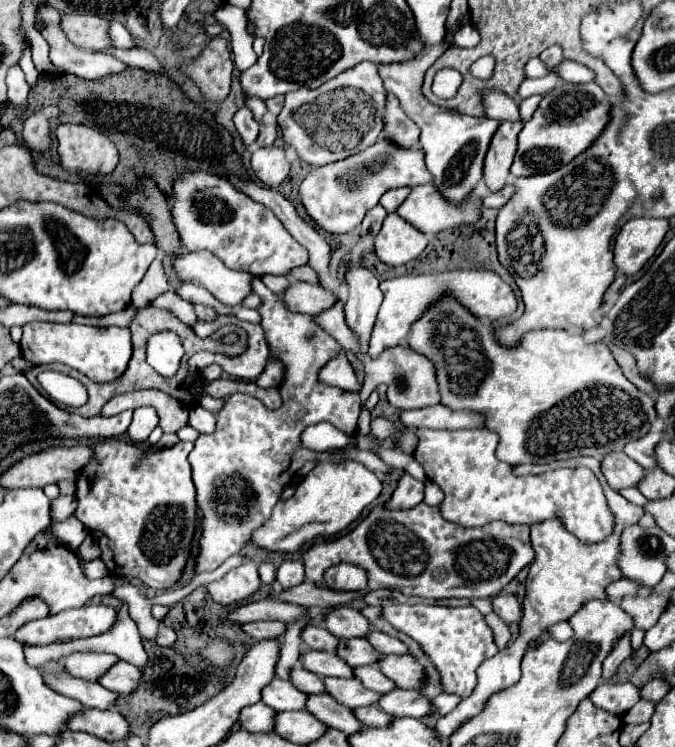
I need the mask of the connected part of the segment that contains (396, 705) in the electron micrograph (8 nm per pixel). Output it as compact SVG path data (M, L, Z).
M396 688L394 692L384 694L378 706L394 718L404 718L404 716L426 718L436 712L434 704L424 694L414 690L404 690L404 688Z

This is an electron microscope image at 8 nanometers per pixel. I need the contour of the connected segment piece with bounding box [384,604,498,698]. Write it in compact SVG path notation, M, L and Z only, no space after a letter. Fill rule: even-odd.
M416 604L404 608L386 606L384 616L394 628L406 632L422 646L422 650L440 670L444 690L458 694L462 698L468 696L476 686L476 668L486 658L492 658L498 652L492 638L492 630L488 628L484 616L474 606L468 608L446 608L428 604Z

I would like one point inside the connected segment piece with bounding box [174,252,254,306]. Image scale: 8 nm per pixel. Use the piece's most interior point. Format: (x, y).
(230, 286)

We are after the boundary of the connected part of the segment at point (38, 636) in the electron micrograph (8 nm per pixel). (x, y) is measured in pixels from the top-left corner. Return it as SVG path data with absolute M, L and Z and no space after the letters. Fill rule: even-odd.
M90 604L90 606L82 606L82 608L70 608L64 612L58 612L54 616L46 616L42 620L34 620L24 624L14 638L20 640L22 644L52 644L52 642L68 642L68 640L76 640L76 638L88 638L88 636L96 636L96 634L104 634L108 630L112 630L112 626L118 620L118 612L110 606L104 604Z

